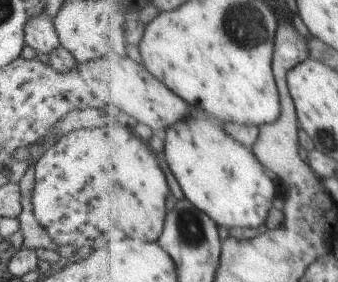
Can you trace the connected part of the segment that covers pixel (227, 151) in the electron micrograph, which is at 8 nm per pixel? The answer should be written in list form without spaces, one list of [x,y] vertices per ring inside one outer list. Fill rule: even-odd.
[[[197,107],[188,121],[183,121],[168,129],[163,153],[167,165],[180,186],[185,198],[201,212],[210,216],[217,226],[230,228],[261,228],[268,218],[277,195],[276,185],[272,182],[275,176],[259,162],[254,151],[244,148],[242,144],[224,132],[222,126],[214,123]]]

